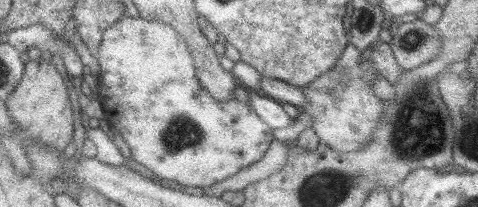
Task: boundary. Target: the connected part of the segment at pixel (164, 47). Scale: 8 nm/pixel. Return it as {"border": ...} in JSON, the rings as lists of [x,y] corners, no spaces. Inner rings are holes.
{"border":[[[121,16],[104,31],[97,61],[101,69],[96,97],[130,147],[132,159],[153,171],[157,179],[171,180],[182,187],[211,188],[260,160],[274,140],[274,129],[248,103],[235,98],[216,100],[201,85],[186,40],[166,23]]]}

